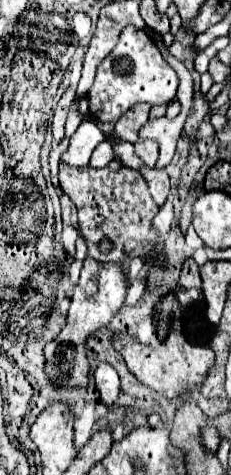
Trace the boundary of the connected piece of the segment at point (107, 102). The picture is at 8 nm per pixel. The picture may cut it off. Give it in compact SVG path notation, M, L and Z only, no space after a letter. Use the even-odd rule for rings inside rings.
M125 27L119 43L115 49L103 59L103 63L97 69L95 83L89 89L89 113L93 119L99 119L103 123L117 123L121 115L125 115L133 105L147 103L151 107L155 105L167 105L177 95L177 73L173 67L163 59L153 39L135 27Z

